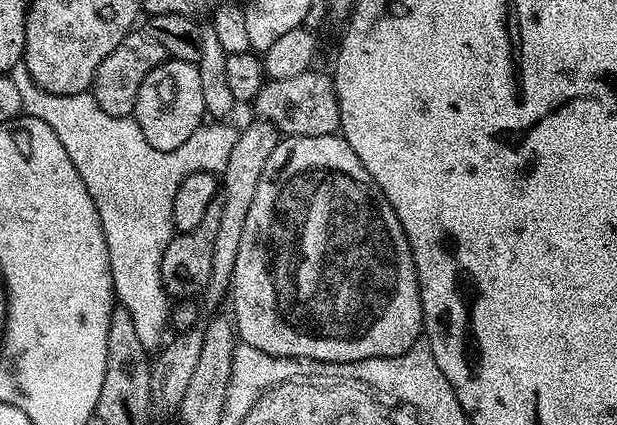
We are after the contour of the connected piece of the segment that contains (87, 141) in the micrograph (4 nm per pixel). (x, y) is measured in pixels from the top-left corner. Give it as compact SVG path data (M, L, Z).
M27 88L21 104L33 104L33 116L47 122L47 126L55 130L55 138L59 138L59 142L63 142L63 150L67 150L67 158L75 162L75 170L79 170L79 178L83 178L83 186L87 186L87 194L91 194L95 210L99 210L103 234L107 238L107 258L111 262L116 303L125 308L127 314L131 314L131 322L135 322L139 342L143 342L147 349L156 349L162 343L161 335L165 328L167 332L171 324L171 297L166 292L161 277L161 263L163 250L167 250L175 235L171 218L175 190L179 190L179 182L183 182L187 174L224 172L227 158L231 158L231 150L237 141L236 129L229 122L205 122L195 130L195 134L191 134L191 138L187 138L187 142L183 142L183 146L164 152L155 150L155 146L151 146L147 138L143 138L143 130L139 130L136 120L128 116L115 118L99 110L99 102L95 102L89 92L51 94L43 90L43 94L47 95L33 96L33 88Z

